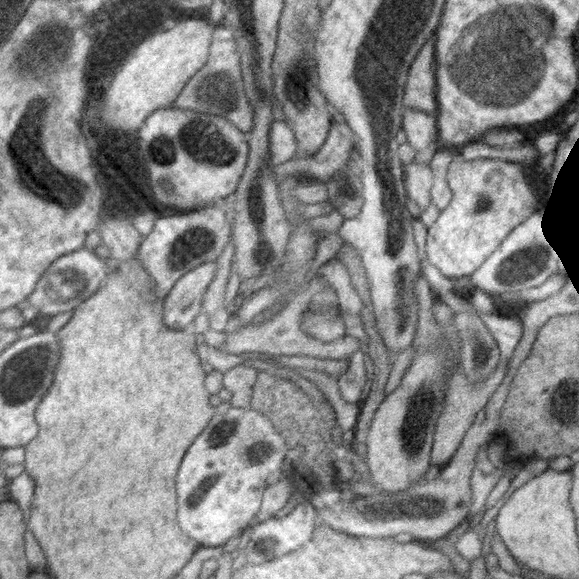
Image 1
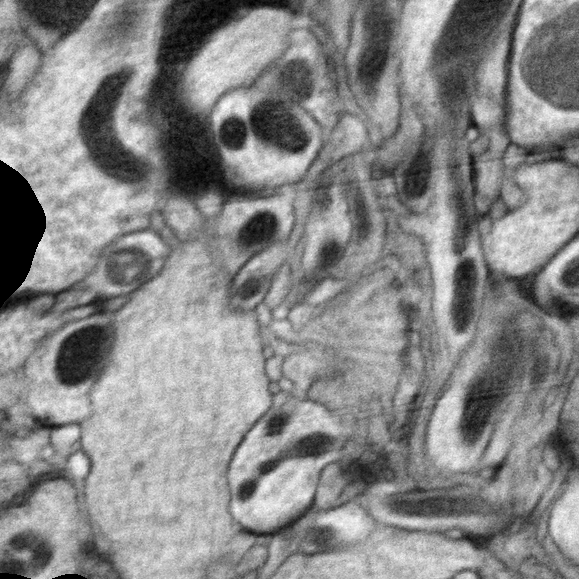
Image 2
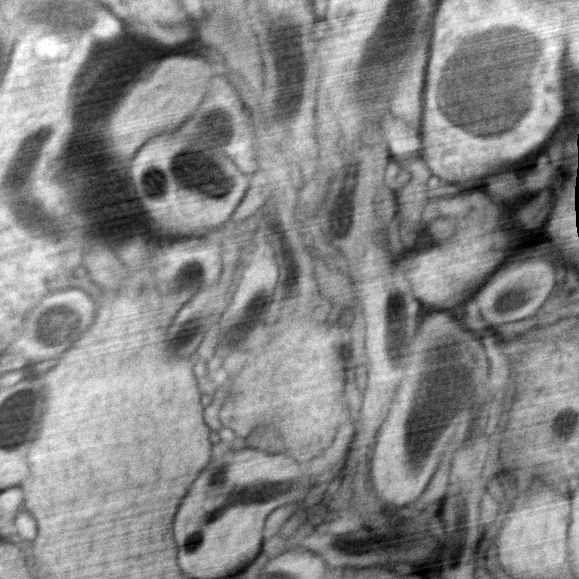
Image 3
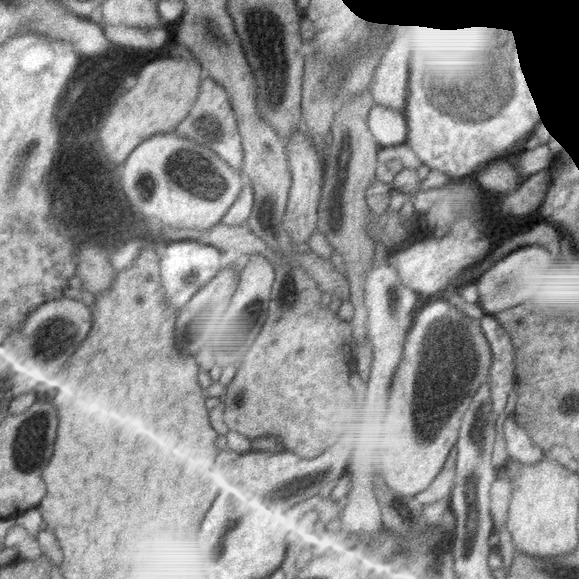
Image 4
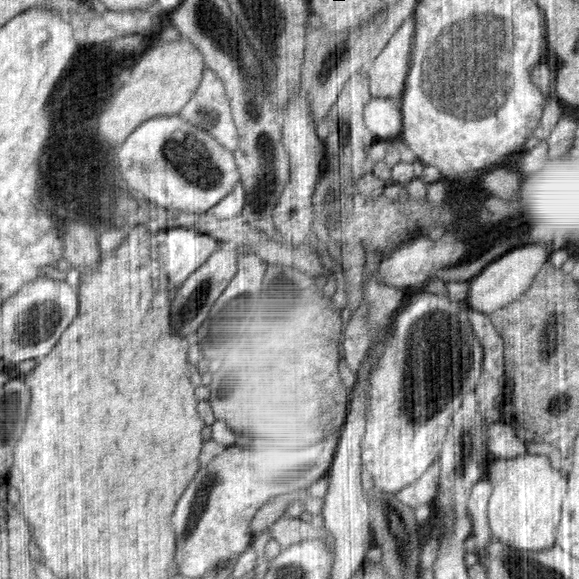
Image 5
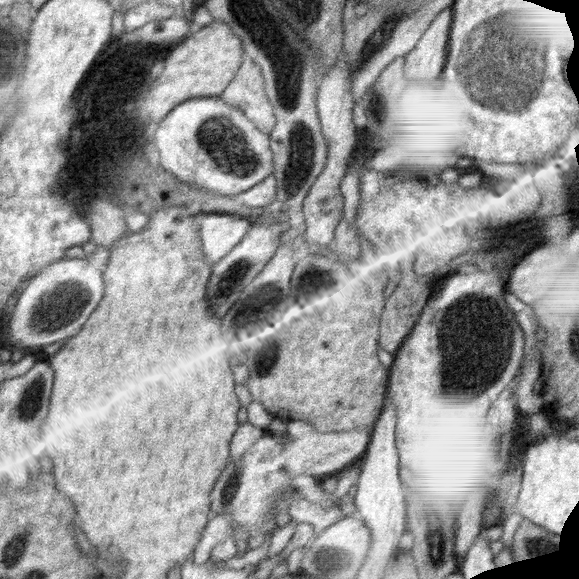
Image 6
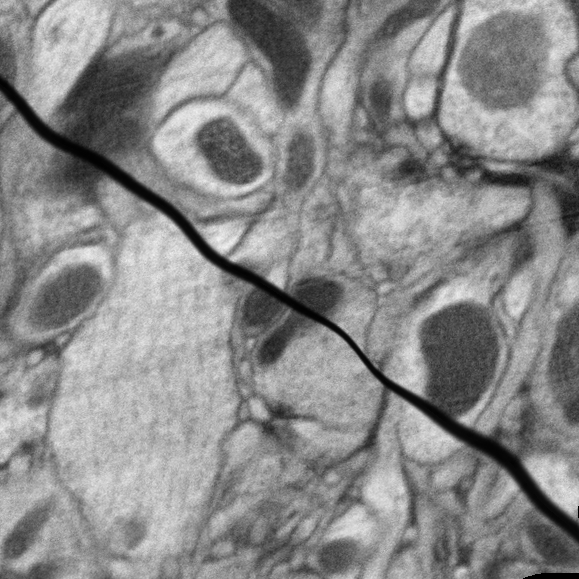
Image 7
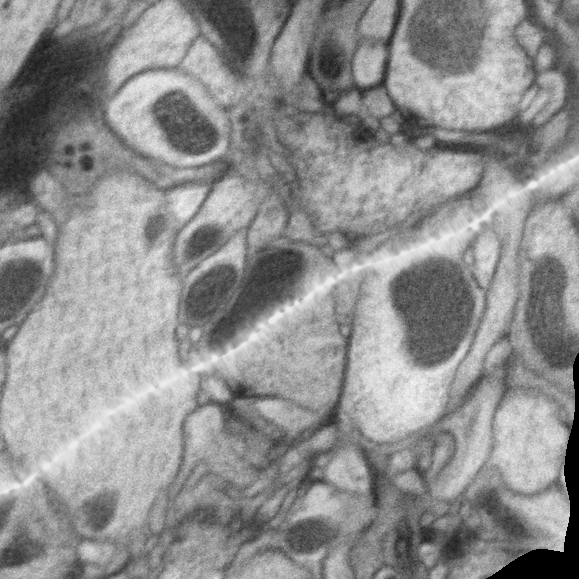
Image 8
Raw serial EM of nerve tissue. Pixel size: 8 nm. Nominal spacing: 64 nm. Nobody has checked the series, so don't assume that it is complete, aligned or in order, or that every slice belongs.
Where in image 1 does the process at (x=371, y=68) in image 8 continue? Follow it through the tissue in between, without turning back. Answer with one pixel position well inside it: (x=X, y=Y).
(x=421, y=129)

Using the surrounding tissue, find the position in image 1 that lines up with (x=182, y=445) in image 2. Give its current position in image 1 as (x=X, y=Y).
(x=126, y=462)

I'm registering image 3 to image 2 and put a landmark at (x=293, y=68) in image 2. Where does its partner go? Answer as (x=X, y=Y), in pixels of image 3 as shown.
(x=210, y=116)

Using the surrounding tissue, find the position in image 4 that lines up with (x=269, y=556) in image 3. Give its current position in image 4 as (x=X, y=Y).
(x=294, y=562)

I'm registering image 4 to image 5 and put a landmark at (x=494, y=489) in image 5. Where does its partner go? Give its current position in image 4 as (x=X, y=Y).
(x=510, y=488)

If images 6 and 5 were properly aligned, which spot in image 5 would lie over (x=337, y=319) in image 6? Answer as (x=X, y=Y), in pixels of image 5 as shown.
(x=299, y=337)

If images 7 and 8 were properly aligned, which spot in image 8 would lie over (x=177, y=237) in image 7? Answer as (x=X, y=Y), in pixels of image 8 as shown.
(x=117, y=231)

